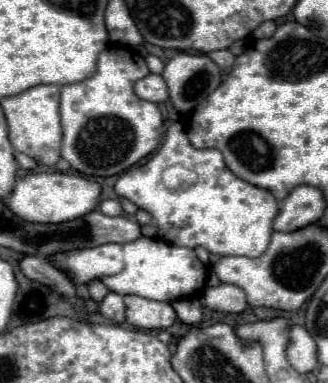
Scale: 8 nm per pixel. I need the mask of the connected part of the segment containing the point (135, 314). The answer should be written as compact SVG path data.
M126 295L126 323L136 329L168 329L176 323L176 311L170 303L150 301L138 295Z

